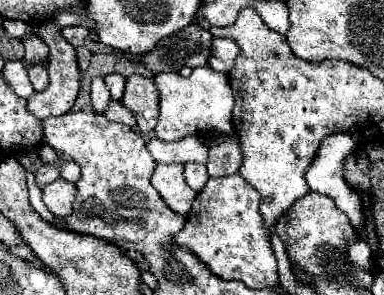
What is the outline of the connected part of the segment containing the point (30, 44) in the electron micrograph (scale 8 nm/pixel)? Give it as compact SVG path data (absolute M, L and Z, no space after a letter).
M37 35L25 37L23 45L25 45L25 63L27 65L37 65L37 63L45 65L47 63L47 59L49 59L49 47Z

